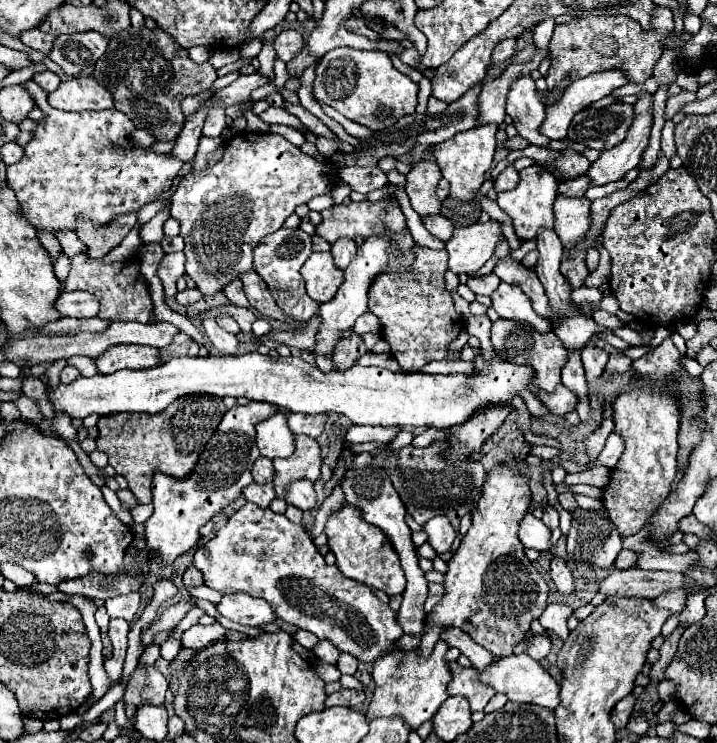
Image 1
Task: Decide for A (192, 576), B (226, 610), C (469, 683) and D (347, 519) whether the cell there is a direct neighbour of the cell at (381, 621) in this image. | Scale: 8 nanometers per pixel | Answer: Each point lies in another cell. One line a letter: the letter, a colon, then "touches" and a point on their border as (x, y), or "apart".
A: touches (200, 571)
B: touches (255, 597)
C: apart
D: touches (351, 578)

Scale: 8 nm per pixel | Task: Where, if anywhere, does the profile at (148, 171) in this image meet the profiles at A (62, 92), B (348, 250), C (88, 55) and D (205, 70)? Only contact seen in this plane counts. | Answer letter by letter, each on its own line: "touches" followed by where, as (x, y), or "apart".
A: touches (74, 111)
B: apart
C: apart
D: touches (126, 115)

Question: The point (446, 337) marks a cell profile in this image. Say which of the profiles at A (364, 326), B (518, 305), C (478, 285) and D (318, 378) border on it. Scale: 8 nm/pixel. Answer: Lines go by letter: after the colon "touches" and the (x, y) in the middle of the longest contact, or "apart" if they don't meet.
A: touches (377, 319)
B: apart
C: apart
D: touches (411, 372)

